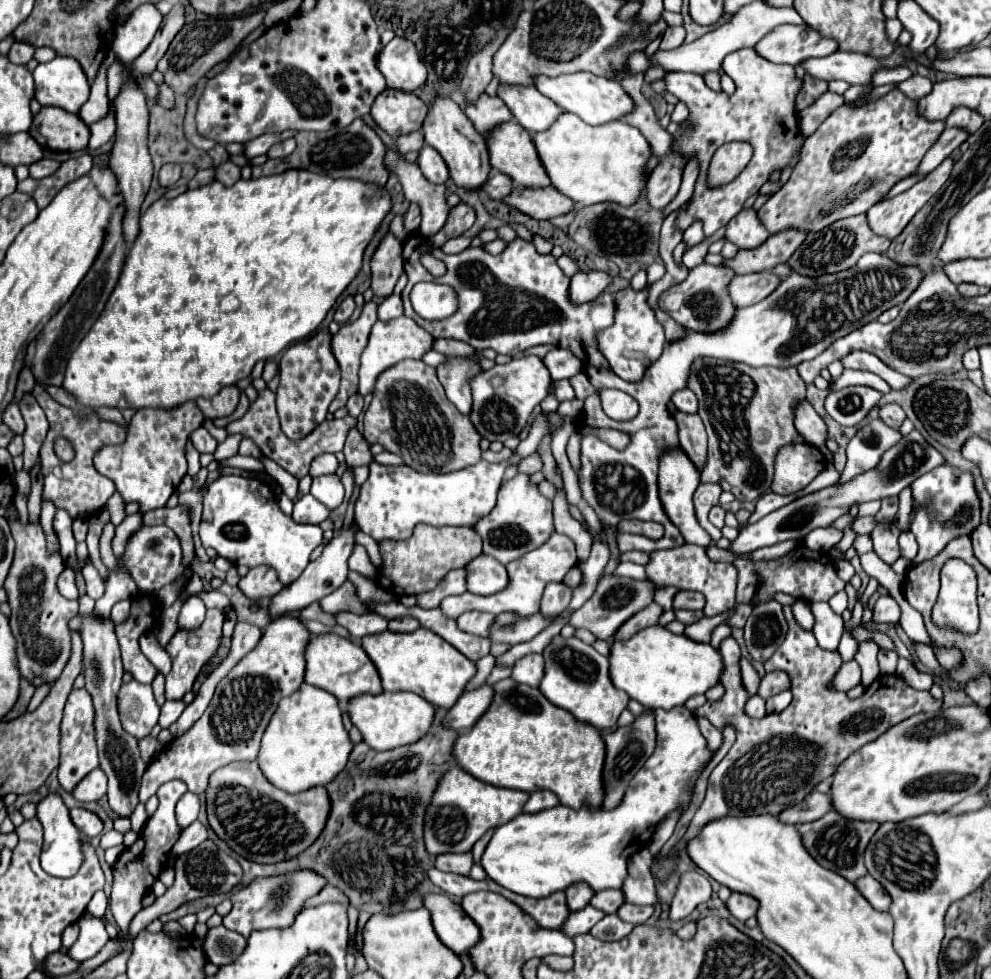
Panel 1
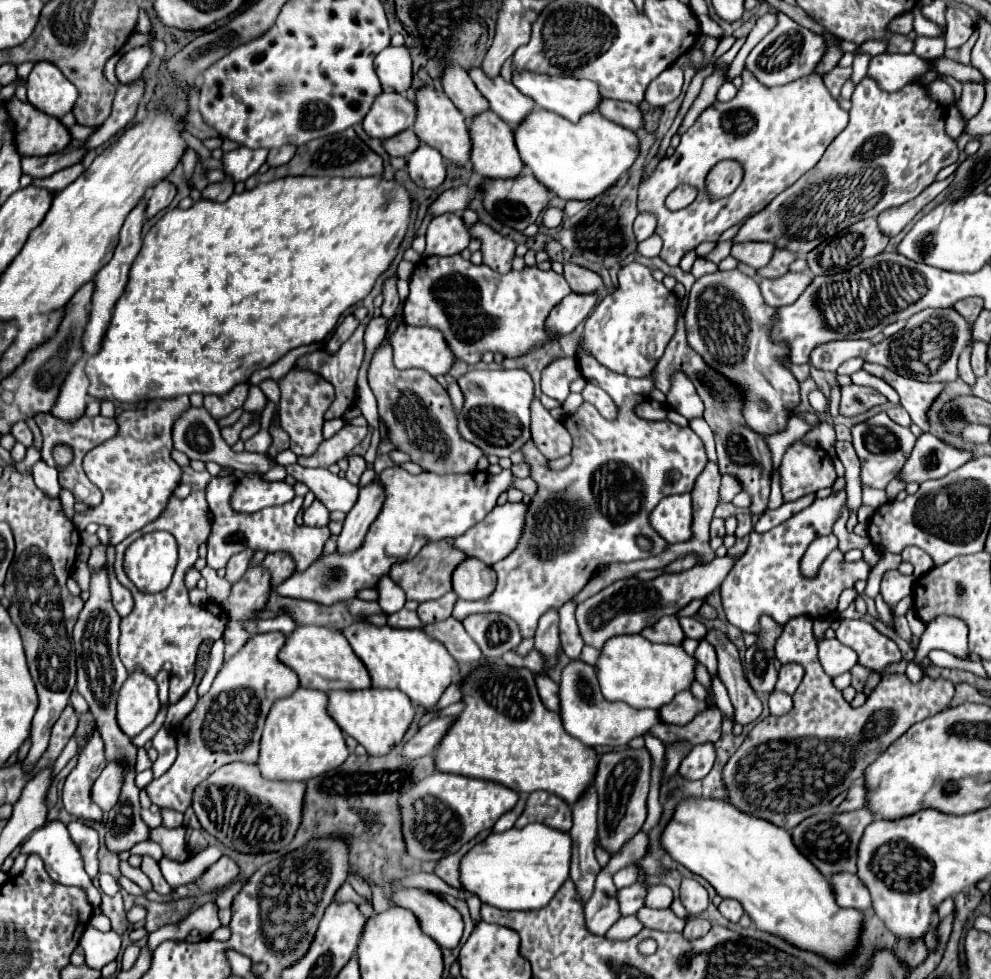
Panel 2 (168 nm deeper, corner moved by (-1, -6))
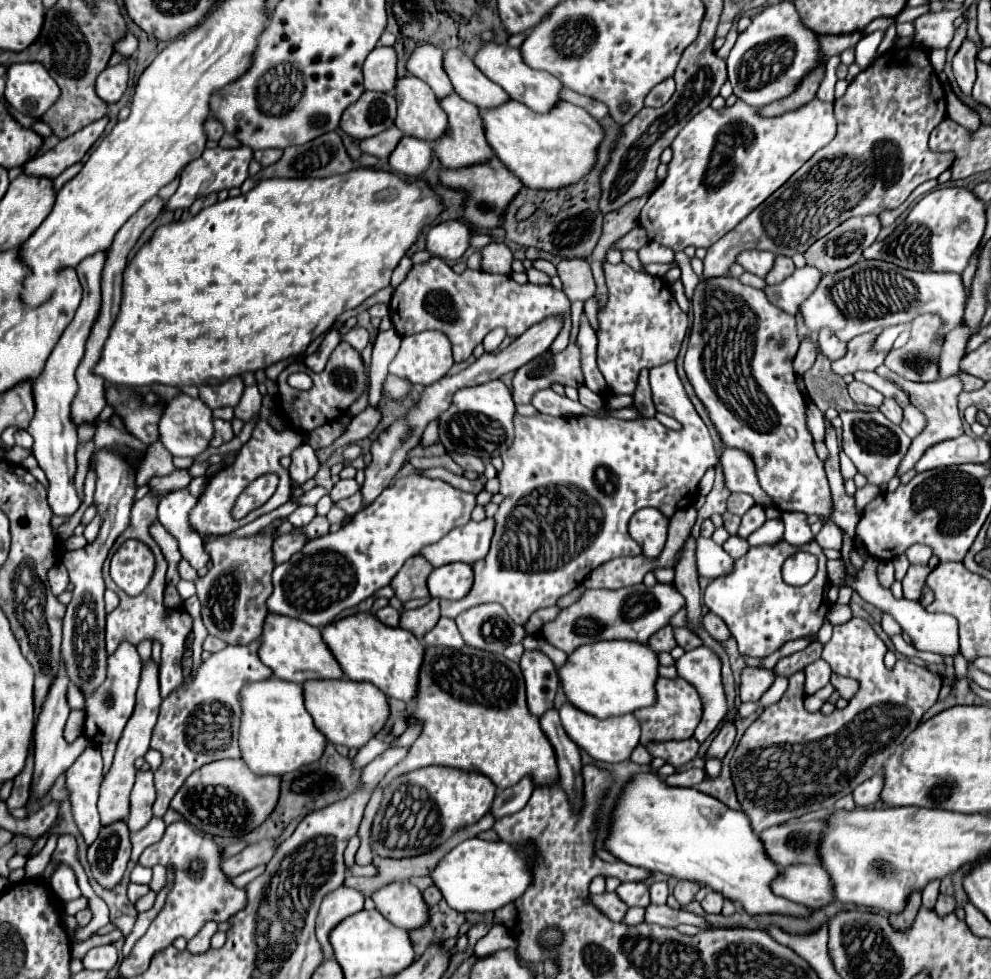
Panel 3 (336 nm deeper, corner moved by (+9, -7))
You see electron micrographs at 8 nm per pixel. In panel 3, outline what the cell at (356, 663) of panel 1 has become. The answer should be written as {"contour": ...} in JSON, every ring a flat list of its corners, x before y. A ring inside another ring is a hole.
{"contour":[[268,613,258,655,264,661,264,665,268,665,274,671,274,677,292,681,298,685,304,685,306,681,344,677,344,671,340,669,336,657,332,655,332,651,328,649,328,645,322,639,322,629,308,625,300,619,290,619,286,615]]}

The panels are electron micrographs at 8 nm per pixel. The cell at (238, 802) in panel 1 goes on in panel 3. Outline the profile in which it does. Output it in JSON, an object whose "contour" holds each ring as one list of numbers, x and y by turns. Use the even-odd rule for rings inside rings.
{"contour":[[242,759,212,761,194,771,172,799,172,809,184,815,202,833,214,837,244,837,260,827,276,809,280,799,280,777,258,777]]}

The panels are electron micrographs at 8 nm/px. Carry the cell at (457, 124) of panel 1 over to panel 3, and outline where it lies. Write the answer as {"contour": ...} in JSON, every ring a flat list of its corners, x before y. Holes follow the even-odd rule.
{"contour":[[404,77,396,81,398,117,396,127,410,137,422,141,438,141,448,127,448,117,434,97,434,91,418,77]]}

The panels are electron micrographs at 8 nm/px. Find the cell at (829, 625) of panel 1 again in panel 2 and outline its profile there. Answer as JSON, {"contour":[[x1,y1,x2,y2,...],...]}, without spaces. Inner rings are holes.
{"contour":[[836,638,834,640,822,640,818,644,818,658,820,658,820,664,822,664,824,672,830,678,836,678,844,672,850,672,850,668,858,660,856,652,846,648,844,644,840,644]]}

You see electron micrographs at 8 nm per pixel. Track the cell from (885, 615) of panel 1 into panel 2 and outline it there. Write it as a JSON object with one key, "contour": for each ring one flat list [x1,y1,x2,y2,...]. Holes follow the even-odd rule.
{"contour":[[890,570,884,574,882,578,882,586,880,592,884,596,884,600,890,606,896,606,902,598,912,596,912,588,914,588,914,576,904,576,898,570]]}

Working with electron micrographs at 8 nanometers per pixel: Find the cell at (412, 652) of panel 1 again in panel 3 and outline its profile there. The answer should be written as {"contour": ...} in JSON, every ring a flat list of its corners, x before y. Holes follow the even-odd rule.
{"contour":[[354,613,334,621,322,629,322,637,342,671,354,681,370,681,382,693,404,703,414,703,418,697,418,677,424,661,424,645,410,631,402,627,382,625,370,613]]}

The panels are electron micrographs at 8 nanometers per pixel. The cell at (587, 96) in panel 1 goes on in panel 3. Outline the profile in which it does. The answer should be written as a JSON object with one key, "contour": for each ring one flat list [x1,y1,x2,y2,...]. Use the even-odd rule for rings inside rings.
{"contour":[[486,43,478,51,478,55,474,57,474,63,476,63,476,67,488,79,492,79,494,83,498,83,510,95,510,99,524,103,526,107,530,107,536,113,550,113,550,109,554,109,554,105,558,105,562,101,560,99,560,91,564,89,564,83,558,77,554,77,554,75,550,75,546,71,534,71,534,69,530,69,522,61,520,49,512,49,506,43,504,45]]}

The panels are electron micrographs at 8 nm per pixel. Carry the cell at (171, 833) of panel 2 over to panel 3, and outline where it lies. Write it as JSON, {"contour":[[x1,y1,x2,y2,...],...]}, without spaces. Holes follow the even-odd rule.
{"contour":[[166,867,166,885,164,885,164,889,156,895,154,907,152,907,150,911,144,911,144,913,138,915,132,932,125,939,125,944,121,952,123,957,127,957,130,954,135,942,145,934,152,919,156,917,156,913,158,913,160,907,164,905,166,895,170,893,170,887,172,887,172,879,174,879,174,871,172,871,172,867]]}

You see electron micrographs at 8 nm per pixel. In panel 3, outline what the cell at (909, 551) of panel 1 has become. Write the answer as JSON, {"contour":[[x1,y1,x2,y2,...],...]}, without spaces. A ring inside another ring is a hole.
{"contour":[[912,545,908,551,906,551,906,557,912,565,928,565,930,557,932,557,932,551,926,549,926,545]]}

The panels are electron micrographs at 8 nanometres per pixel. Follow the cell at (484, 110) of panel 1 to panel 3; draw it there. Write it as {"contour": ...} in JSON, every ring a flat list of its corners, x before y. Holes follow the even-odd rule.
{"contour":[[420,45,418,49,414,49,414,53,410,55,410,59,406,63,408,71,414,77,418,77,430,85,430,89,436,93,438,101,442,101,444,97,454,93,442,61,444,61,442,49,438,49,434,45]]}

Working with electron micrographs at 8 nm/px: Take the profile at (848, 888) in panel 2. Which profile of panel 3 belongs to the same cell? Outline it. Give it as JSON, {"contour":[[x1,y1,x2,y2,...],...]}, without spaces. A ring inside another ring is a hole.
{"contour":[[790,865,772,885,776,895,806,907,822,909,834,901,834,885,820,865]]}

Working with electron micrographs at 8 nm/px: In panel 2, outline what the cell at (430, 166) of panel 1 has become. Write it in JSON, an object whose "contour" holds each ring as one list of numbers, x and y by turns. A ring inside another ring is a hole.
{"contour":[[420,144,406,158,406,170,410,178,422,188,438,188,446,178,444,158,436,148,426,144]]}

